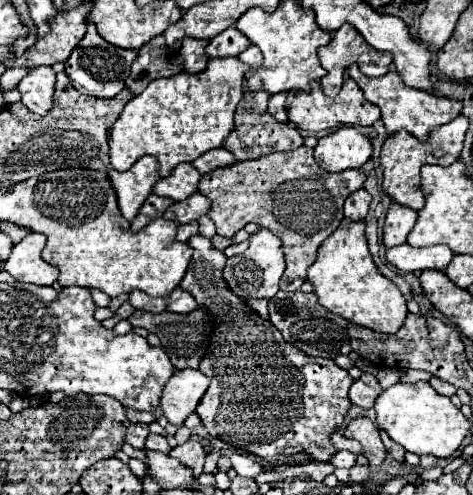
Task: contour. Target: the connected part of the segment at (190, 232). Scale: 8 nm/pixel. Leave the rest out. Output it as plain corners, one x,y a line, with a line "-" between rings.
185,223
185,225
179,225
179,231
177,231
177,241
189,241
189,237
197,235
199,233
199,225
197,223

